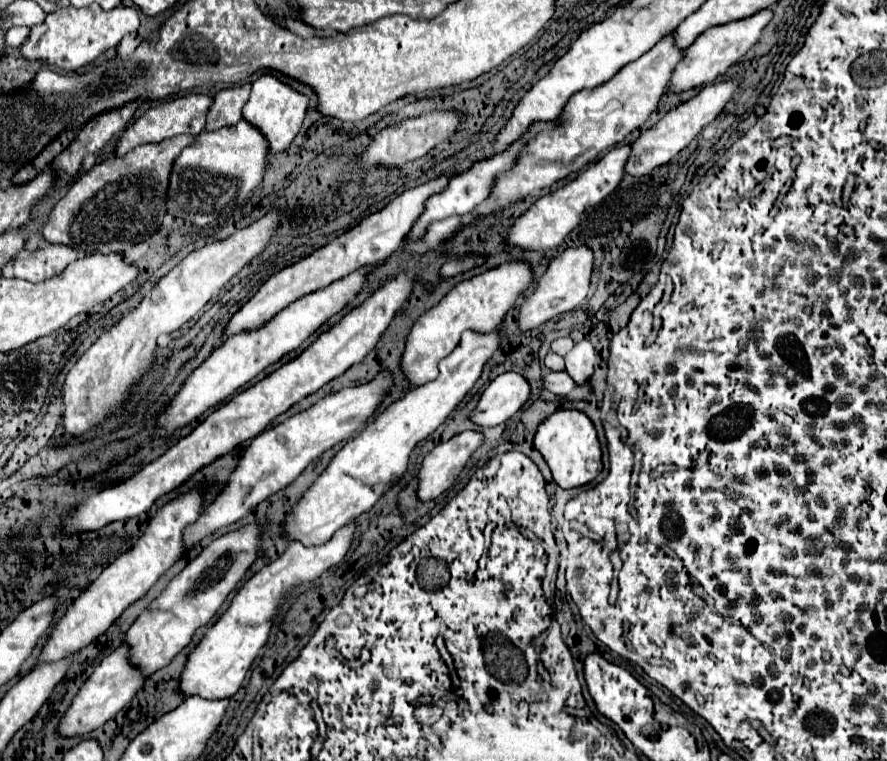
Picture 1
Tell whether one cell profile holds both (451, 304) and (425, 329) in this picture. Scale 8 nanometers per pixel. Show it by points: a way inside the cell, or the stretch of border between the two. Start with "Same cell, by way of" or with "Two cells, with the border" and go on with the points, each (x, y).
Same cell, by way of (442, 321)

